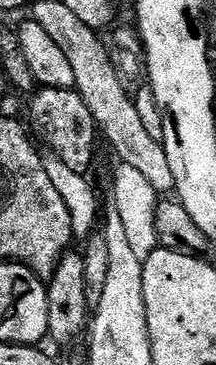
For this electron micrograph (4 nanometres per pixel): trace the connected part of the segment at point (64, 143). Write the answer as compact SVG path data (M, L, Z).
M39 87L38 90L30 96L31 99L31 123L35 126L34 134L43 138L42 146L52 155L56 155L69 165L69 169L74 171L90 172L91 162L95 159L95 135L97 139L97 128L93 113L89 113L89 105L80 97L79 92L74 89L53 89L52 87Z

